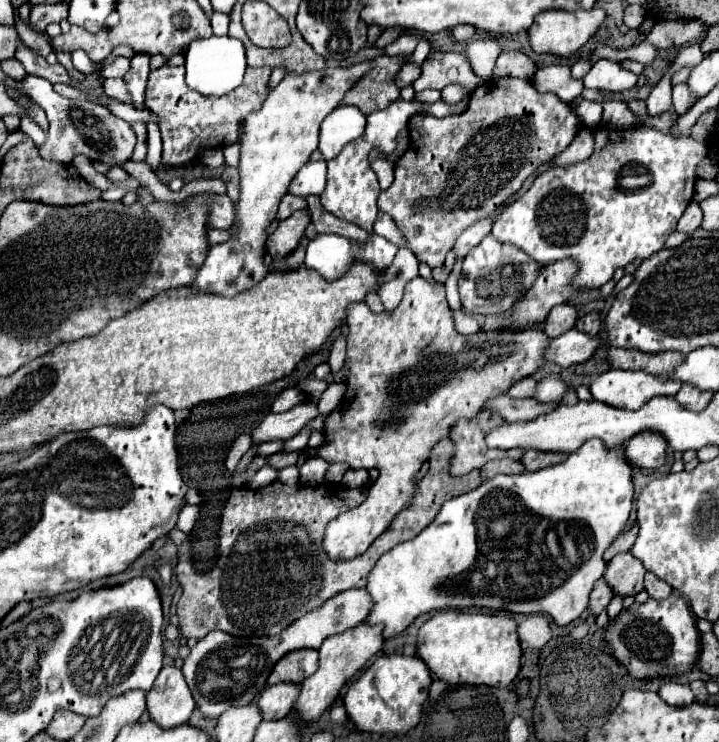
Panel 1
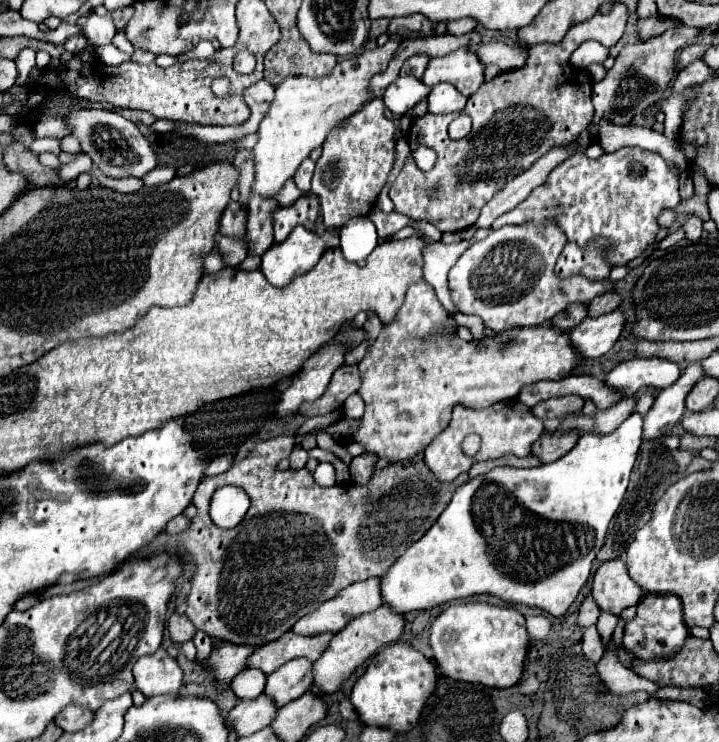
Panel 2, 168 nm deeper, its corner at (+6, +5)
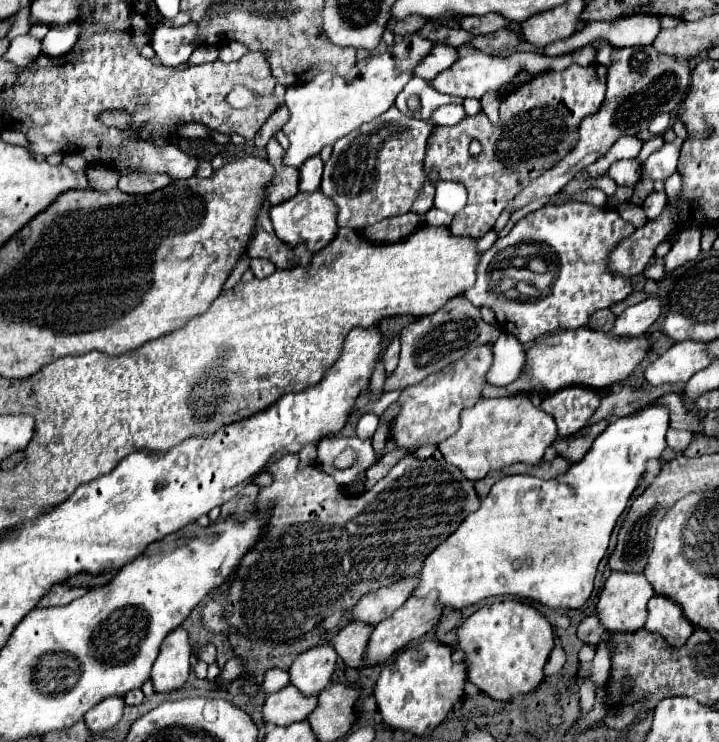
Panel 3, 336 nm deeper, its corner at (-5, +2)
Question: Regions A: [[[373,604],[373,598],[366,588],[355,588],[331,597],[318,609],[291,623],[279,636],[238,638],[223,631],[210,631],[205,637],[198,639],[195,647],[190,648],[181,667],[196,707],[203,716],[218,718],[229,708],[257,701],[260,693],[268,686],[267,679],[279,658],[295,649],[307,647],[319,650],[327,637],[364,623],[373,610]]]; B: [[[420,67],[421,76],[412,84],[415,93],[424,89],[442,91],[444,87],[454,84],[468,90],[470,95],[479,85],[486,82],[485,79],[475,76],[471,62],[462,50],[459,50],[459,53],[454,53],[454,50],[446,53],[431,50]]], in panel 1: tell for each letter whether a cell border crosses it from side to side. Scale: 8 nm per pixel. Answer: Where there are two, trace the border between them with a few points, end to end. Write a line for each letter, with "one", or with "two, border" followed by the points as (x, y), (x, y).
A: one
B: one

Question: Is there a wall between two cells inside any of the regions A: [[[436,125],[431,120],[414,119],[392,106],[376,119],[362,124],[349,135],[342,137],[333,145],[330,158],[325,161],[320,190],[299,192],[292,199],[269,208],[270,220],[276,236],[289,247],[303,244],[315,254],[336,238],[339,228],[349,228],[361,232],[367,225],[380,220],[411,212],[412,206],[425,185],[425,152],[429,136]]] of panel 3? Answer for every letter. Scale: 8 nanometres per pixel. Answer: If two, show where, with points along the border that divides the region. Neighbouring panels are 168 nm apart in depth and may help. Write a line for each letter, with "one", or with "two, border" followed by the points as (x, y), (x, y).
A: two, border (320, 190), (335, 204), (337, 210), (336, 224), (339, 227)

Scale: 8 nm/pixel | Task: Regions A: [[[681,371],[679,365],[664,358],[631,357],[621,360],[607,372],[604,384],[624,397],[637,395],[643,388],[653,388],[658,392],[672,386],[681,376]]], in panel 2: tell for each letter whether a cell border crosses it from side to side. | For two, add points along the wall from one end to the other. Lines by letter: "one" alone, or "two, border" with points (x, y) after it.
A: one

